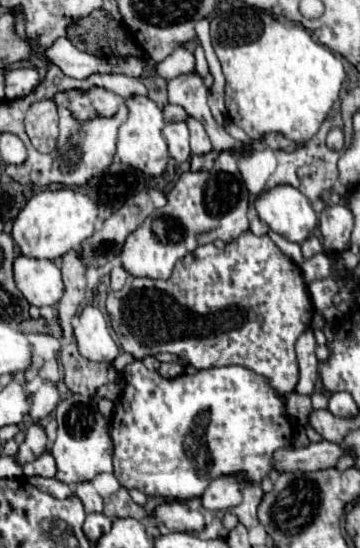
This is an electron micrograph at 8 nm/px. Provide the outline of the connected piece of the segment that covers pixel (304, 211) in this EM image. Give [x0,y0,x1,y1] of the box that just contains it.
[255,186,317,244]

